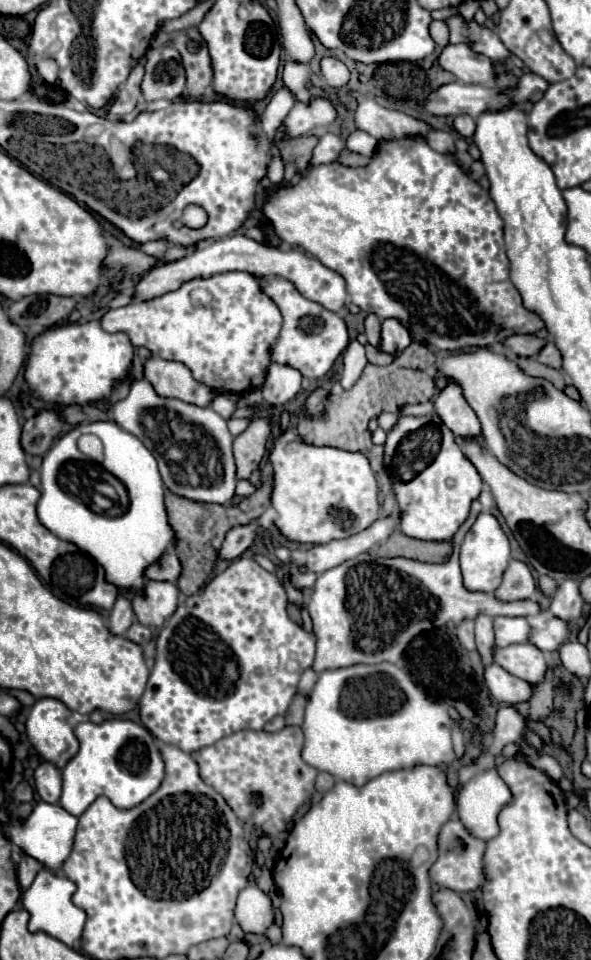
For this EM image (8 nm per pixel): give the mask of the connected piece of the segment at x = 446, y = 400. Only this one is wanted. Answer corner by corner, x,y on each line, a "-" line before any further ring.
451,382
451,386
447,386
447,390
437,396
435,408
441,420
453,430
459,440
475,438
477,442
483,442
477,414
471,410
471,406
467,406
467,400
463,394
459,394
459,386
455,386
455,382

